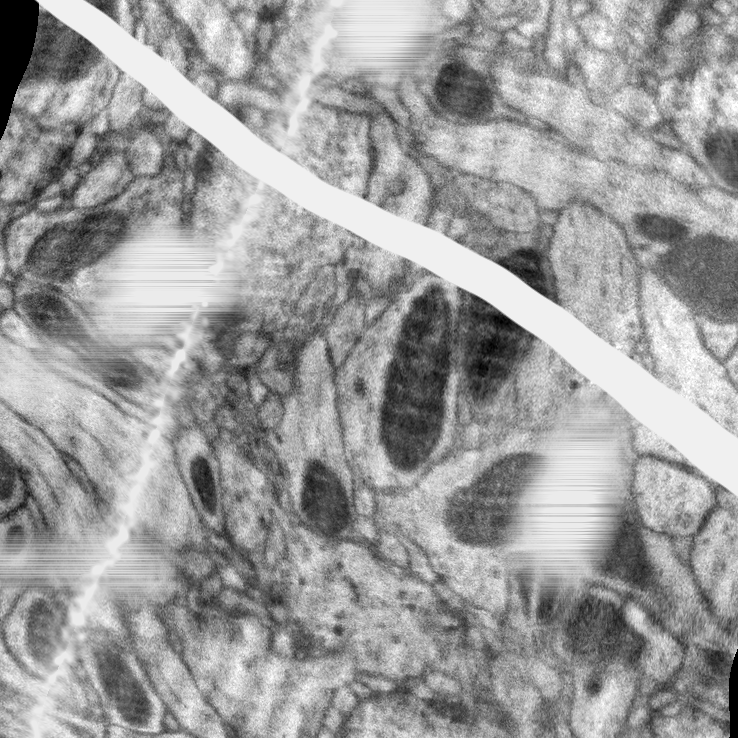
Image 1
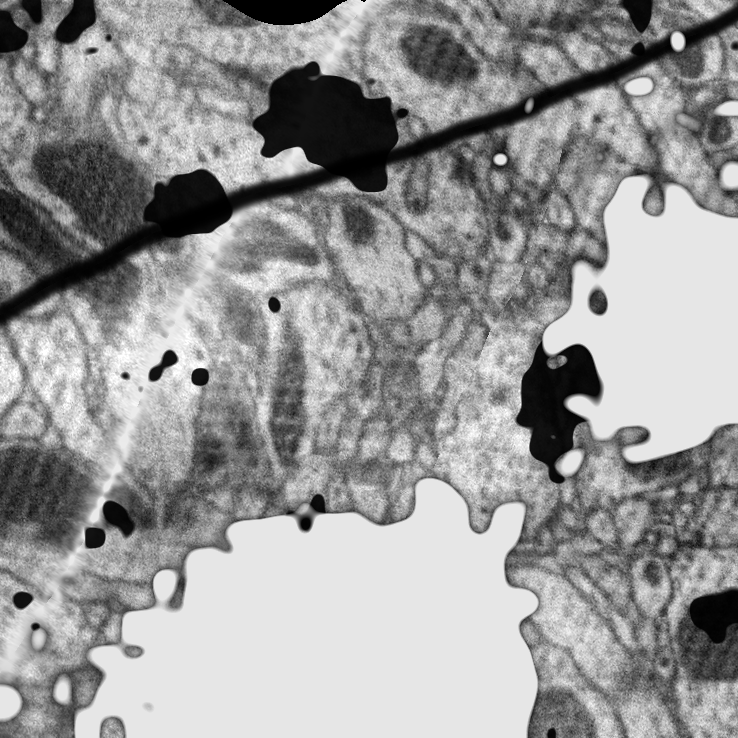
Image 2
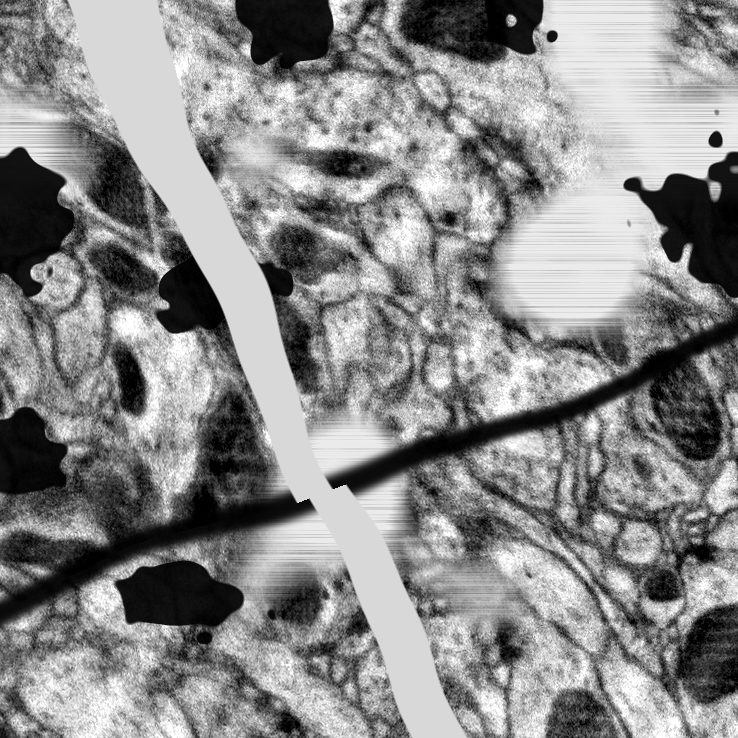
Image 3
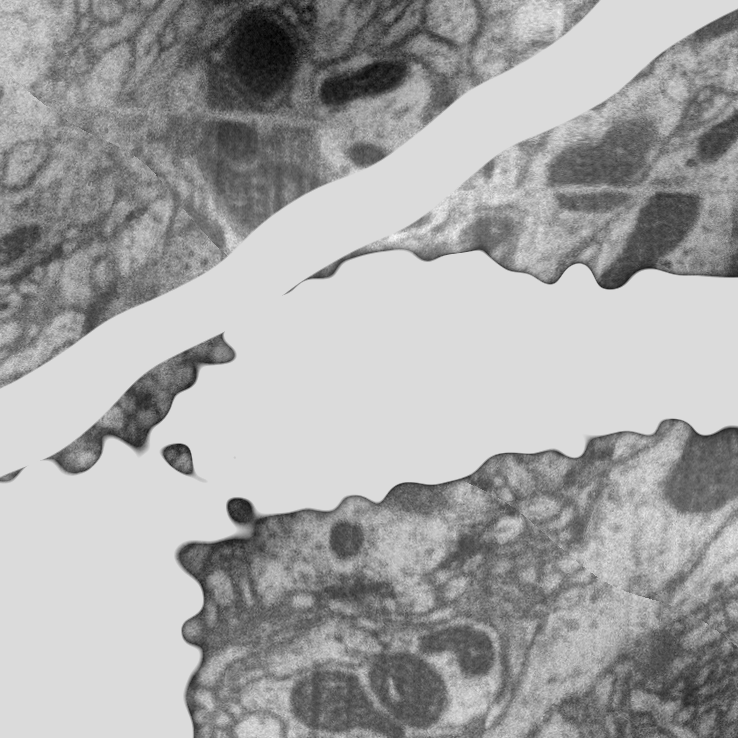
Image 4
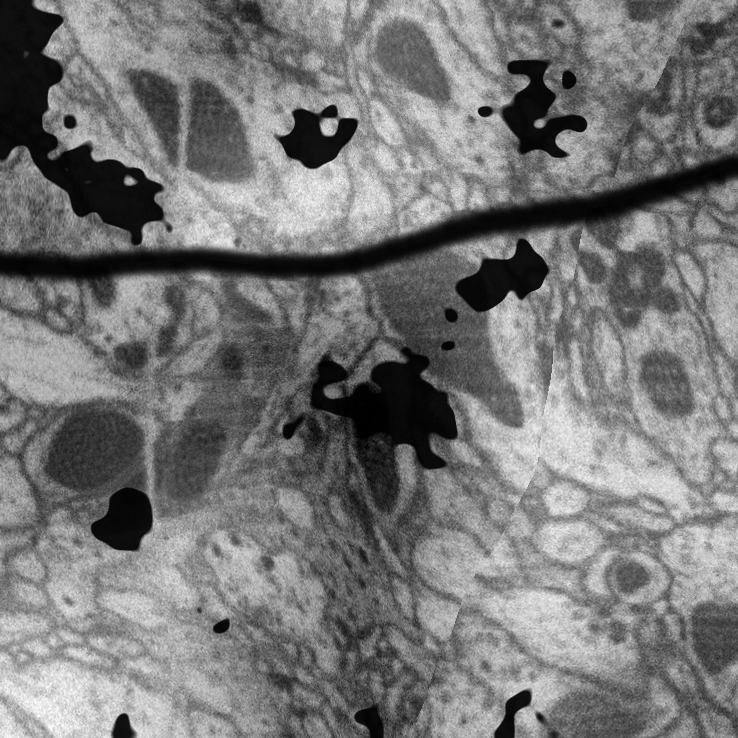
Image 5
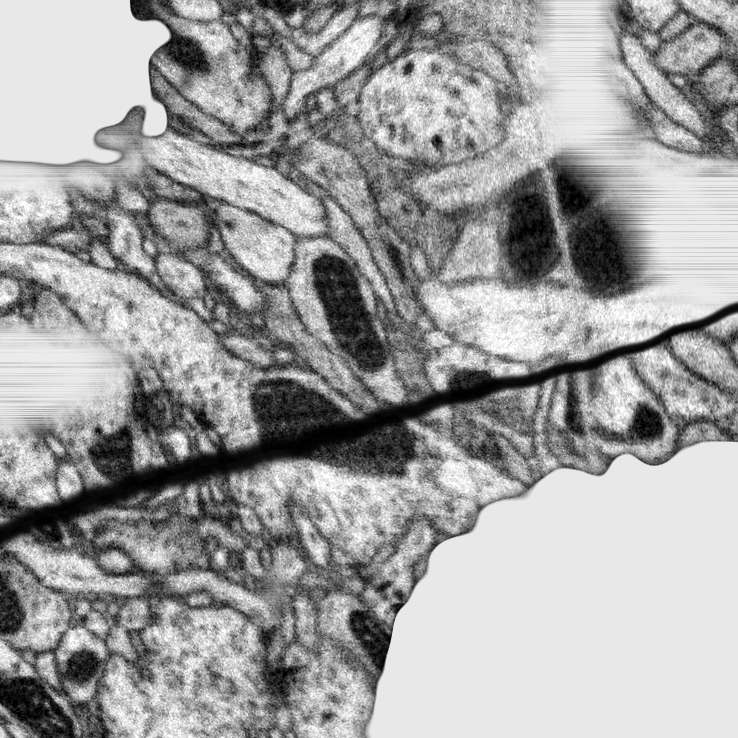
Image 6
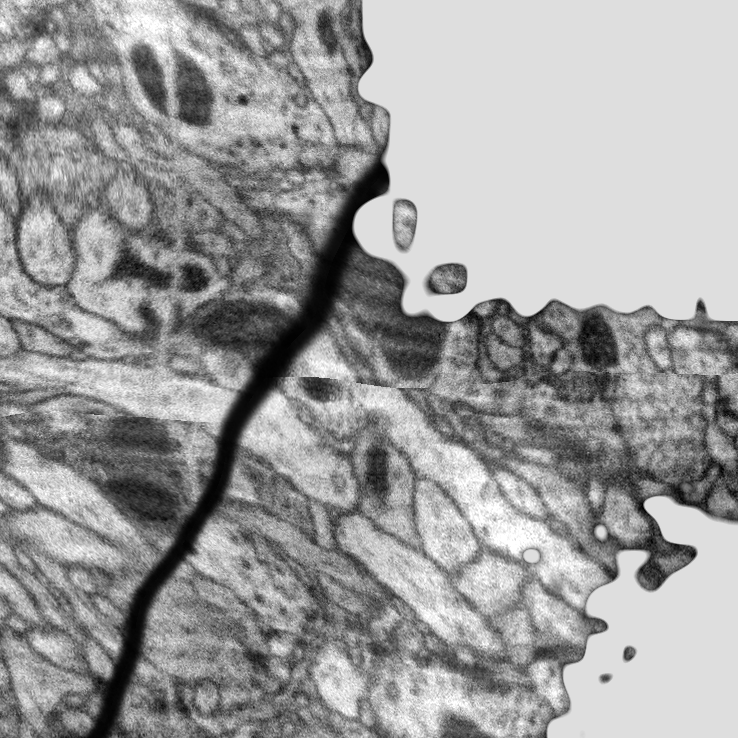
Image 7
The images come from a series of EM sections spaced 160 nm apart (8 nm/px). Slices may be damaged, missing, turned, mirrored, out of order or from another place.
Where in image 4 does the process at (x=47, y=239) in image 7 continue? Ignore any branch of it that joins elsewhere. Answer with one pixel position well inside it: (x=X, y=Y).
(x=453, y=15)

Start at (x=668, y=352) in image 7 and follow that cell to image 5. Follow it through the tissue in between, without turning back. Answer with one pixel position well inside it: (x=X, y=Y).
(x=693, y=274)

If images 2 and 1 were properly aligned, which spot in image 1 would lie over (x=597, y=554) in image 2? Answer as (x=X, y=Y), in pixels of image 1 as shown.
(x=171, y=140)

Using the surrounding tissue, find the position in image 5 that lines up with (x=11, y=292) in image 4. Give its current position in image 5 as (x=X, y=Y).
(x=329, y=728)

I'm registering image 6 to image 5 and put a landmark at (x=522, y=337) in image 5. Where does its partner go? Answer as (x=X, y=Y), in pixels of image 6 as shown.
(x=226, y=432)

